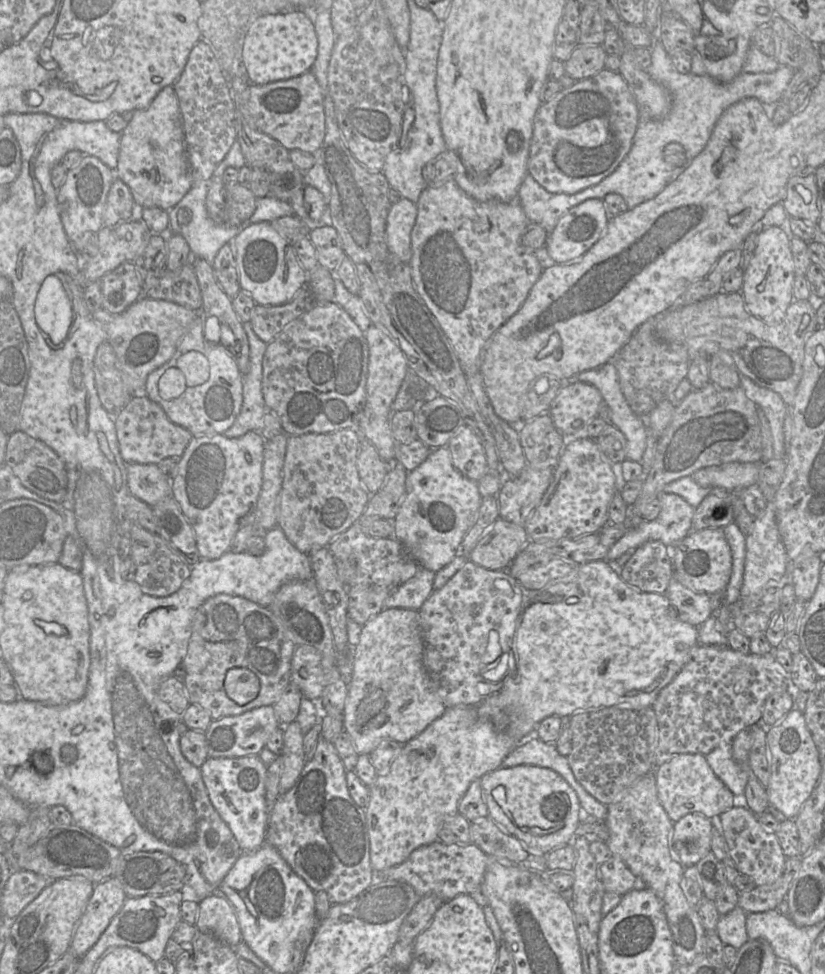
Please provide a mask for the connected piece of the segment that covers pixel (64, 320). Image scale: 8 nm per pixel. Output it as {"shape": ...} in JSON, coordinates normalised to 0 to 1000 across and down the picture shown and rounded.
{"shape":[[[68,280],[52,289],[45,302],[41,323],[51,342],[65,353],[74,353],[81,347],[87,331],[85,290],[88,285]]]}

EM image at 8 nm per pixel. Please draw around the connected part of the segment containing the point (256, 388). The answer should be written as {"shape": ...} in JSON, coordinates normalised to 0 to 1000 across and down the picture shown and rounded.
{"shape":[[[296,331],[295,337],[302,351],[302,381],[295,385],[295,414],[282,436],[270,447],[275,450],[290,450],[302,443],[316,443],[319,428],[324,422],[318,402],[318,371],[324,353],[307,340],[303,331]]]}

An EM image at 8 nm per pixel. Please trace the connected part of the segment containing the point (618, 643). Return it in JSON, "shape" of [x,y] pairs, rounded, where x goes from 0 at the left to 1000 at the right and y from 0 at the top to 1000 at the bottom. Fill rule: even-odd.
{"shape":[[[720,575],[701,581],[698,593],[690,599],[668,600],[652,606],[633,603],[632,627],[627,637],[623,661],[627,669],[625,688],[613,695],[608,706],[602,710],[606,727],[613,736],[610,749],[602,748],[595,741],[581,736],[576,725],[552,725],[541,727],[531,738],[525,740],[513,752],[488,764],[486,771],[474,783],[472,794],[458,796],[455,804],[447,808],[448,821],[442,830],[444,847],[448,866],[448,884],[455,895],[462,895],[490,885],[507,870],[531,862],[531,852],[539,840],[555,834],[555,826],[571,803],[605,787],[612,777],[629,764],[647,756],[651,744],[664,735],[690,737],[696,731],[722,730],[739,725],[762,727],[789,726],[801,707],[810,703],[819,692],[836,679],[838,667],[846,662],[845,644],[822,634],[811,632],[813,619],[805,610],[779,608],[761,601],[733,575]]]}

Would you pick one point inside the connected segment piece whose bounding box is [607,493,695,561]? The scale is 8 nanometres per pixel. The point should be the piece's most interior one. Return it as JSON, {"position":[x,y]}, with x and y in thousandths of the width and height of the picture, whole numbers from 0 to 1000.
{"position":[817,536]}

